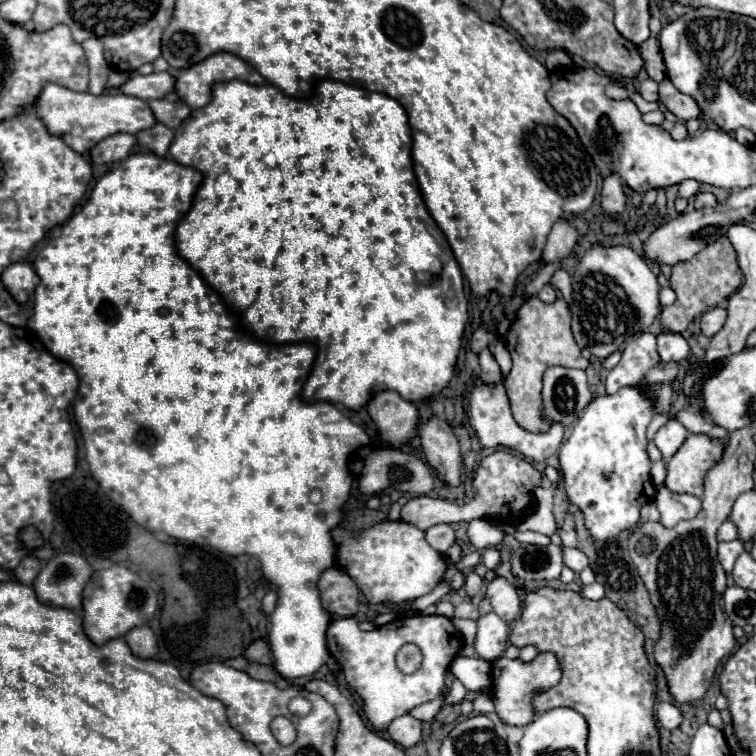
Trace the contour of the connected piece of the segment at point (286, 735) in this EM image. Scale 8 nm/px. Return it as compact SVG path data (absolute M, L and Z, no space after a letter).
M282 716L274 718L271 722L271 731L280 745L292 745L296 739L296 729L288 719L282 719Z

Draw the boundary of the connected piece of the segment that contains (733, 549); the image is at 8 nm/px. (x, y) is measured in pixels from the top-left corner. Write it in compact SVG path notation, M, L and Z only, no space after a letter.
M734 539L734 541L728 541L728 543L720 543L718 545L718 561L722 563L724 571L730 573L732 567L734 567L734 561L738 559L738 555L744 551L744 543Z

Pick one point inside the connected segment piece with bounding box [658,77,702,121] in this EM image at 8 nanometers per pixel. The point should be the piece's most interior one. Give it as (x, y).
(683, 106)

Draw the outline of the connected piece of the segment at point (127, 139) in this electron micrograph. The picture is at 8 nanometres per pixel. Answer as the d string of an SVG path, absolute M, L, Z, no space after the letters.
M128 133L110 135L110 137L102 139L98 145L94 145L90 149L90 159L96 165L120 161L120 159L128 157L128 153L134 147L134 143L136 143L136 137L134 135L128 135Z

